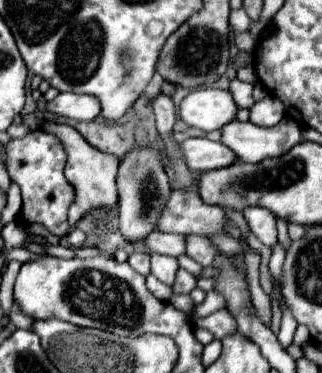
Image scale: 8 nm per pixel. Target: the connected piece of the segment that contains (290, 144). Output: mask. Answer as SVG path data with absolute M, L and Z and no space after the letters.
M284 118L280 124L270 128L232 120L222 128L220 142L234 150L242 162L258 164L260 160L286 154L302 142L302 136L300 126L292 118Z

